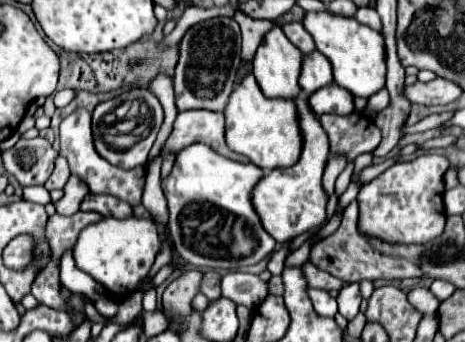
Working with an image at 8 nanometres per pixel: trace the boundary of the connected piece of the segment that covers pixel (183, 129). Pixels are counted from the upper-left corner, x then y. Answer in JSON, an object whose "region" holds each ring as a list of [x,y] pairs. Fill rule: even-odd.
{"region":[[[204,109],[178,113],[178,117],[174,121],[174,129],[172,129],[164,149],[178,153],[182,147],[188,147],[188,145],[200,143],[200,141],[210,145],[216,153],[220,153],[228,159],[234,159],[238,163],[250,163],[244,155],[238,155],[228,149],[228,145],[224,141],[224,115],[214,113],[214,111],[204,111]]]}

